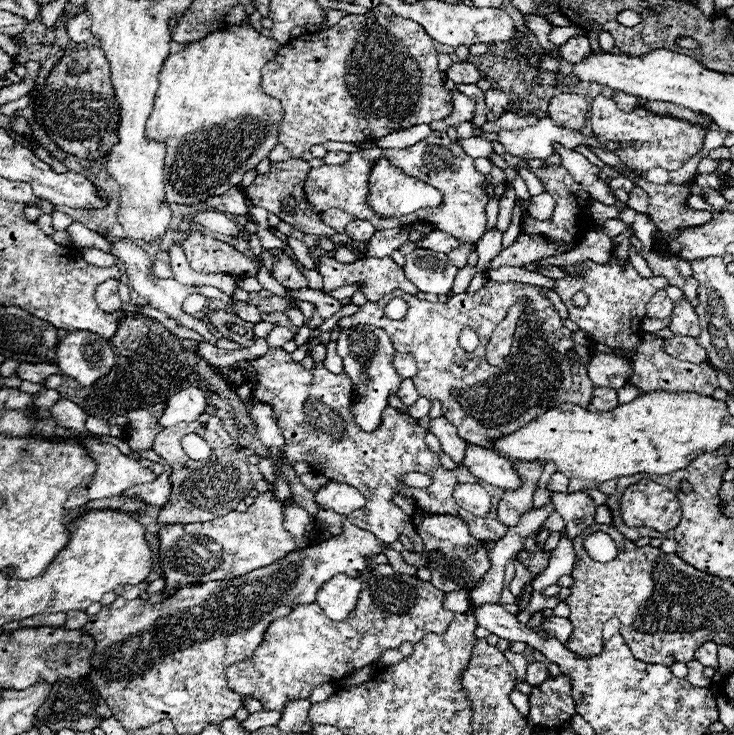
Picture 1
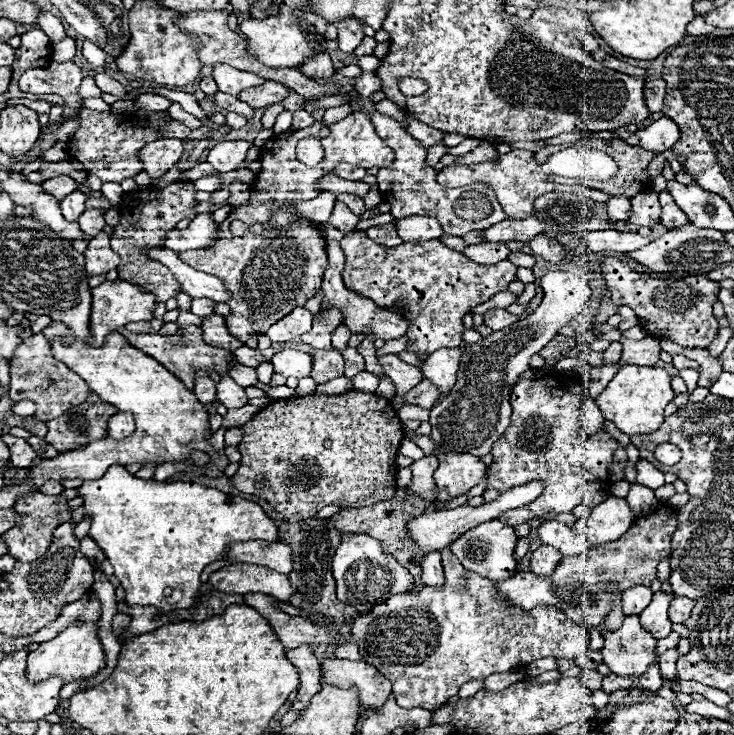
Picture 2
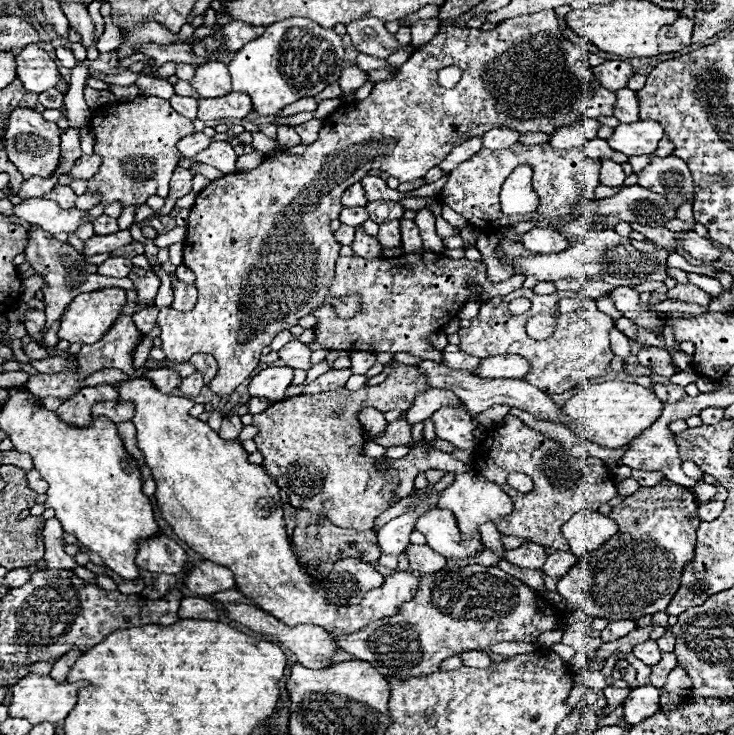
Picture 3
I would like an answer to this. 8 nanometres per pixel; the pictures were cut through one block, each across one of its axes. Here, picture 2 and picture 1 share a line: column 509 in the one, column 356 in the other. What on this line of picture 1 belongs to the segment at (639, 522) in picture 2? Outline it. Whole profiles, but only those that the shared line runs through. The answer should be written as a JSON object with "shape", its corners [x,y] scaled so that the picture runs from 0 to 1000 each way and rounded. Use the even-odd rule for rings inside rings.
{"shape":[[[458,781],[452,789],[439,795],[439,800],[433,803],[431,822],[450,844],[471,844],[488,819],[493,792],[496,786]]]}

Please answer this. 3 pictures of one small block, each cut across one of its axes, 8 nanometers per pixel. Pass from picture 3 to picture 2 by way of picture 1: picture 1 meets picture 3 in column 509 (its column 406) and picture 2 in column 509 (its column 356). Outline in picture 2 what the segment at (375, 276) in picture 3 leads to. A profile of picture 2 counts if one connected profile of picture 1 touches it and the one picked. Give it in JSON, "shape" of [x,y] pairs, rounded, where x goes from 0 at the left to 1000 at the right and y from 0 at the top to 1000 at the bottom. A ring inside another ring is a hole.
{"shape":[[[496,313],[477,316],[463,327],[463,335],[471,346],[471,362],[469,362],[469,386],[496,403],[510,408],[518,419],[534,419],[534,414],[542,414],[548,419],[548,433],[556,435],[556,479],[564,479],[572,484],[572,490],[580,490],[591,476],[599,473],[624,473],[629,468],[629,430],[638,427],[646,416],[665,411],[673,400],[687,397],[698,381],[703,381],[703,362],[695,354],[684,354],[678,359],[662,362],[649,359],[640,351],[635,351],[629,343],[608,337],[599,327],[591,329],[550,329],[548,335],[526,337],[512,332],[499,321]]]}

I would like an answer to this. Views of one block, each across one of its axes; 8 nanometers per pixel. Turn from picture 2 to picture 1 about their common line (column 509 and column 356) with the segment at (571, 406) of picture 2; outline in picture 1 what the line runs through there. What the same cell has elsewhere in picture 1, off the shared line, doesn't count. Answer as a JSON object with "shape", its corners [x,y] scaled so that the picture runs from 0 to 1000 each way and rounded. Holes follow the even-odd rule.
{"shape":[[[431,468],[422,476],[422,484],[431,495],[431,501],[425,503],[417,503],[409,493],[401,493],[384,473],[368,473],[360,487],[349,490],[343,547],[360,547],[373,558],[373,569],[379,571],[379,580],[390,599],[387,620],[392,623],[392,631],[411,626],[455,656],[485,661],[485,667],[496,672],[499,688],[480,697],[474,707],[512,727],[523,740],[534,740],[542,735],[545,727],[553,727],[564,740],[564,751],[575,751],[575,735],[567,727],[559,705],[548,705],[548,694],[534,683],[537,669],[561,675],[567,686],[580,697],[629,702],[640,713],[640,727],[651,735],[678,737],[681,732],[687,732],[689,716],[681,713],[676,705],[676,691],[687,672],[684,664],[646,650],[629,631],[624,631],[619,639],[608,639],[599,631],[597,620],[578,601],[580,585],[564,577],[564,569],[559,569],[556,563],[545,563],[534,552],[526,558],[523,574],[518,577],[518,585],[512,585],[512,590],[496,590],[493,585],[485,585],[480,563],[474,563],[474,552],[480,552],[480,520],[474,520],[471,509],[452,509],[441,501],[439,493],[444,487],[444,471]],[[556,642],[586,645],[591,650],[591,659],[583,664],[550,661],[542,648]],[[635,657],[654,659],[668,672],[670,691],[662,702],[646,702],[621,686],[619,661]]]}

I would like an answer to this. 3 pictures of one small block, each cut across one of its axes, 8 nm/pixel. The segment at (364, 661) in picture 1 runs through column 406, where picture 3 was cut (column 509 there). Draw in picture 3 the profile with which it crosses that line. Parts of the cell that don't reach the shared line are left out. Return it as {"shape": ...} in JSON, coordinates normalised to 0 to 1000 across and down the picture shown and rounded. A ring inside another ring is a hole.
{"shape":[[[610,765],[608,773],[597,776],[597,781],[575,781],[569,795],[572,797],[567,811],[548,824],[545,835],[523,841],[520,846],[507,846],[485,863],[460,865],[458,876],[466,884],[477,887],[485,898],[504,901],[520,920],[542,920],[553,925],[594,914],[599,901],[619,893],[621,887],[657,884],[681,873],[728,873],[738,860],[766,857],[771,852],[771,844],[752,822],[741,816],[741,811],[722,803],[714,792],[703,789],[700,784],[684,778],[676,770],[621,770]]]}

